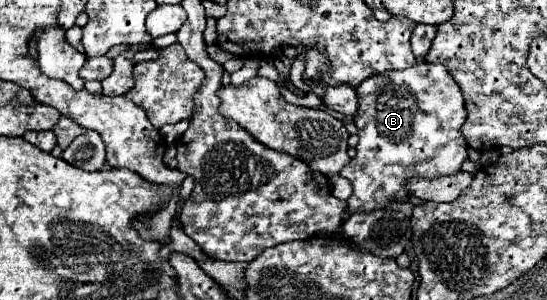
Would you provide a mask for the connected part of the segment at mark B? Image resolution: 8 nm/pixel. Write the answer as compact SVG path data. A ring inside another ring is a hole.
M421 61L411 69L375 73L373 77L369 77L369 81L363 81L355 91L359 99L359 111L355 113L355 125L359 129L357 155L339 173L353 185L353 195L347 201L349 213L369 213L383 209L391 203L407 203L411 197L407 183L413 177L437 179L461 171L461 165L469 159L467 141L465 137L461 137L461 125L465 123L467 113L461 89L443 65Z

